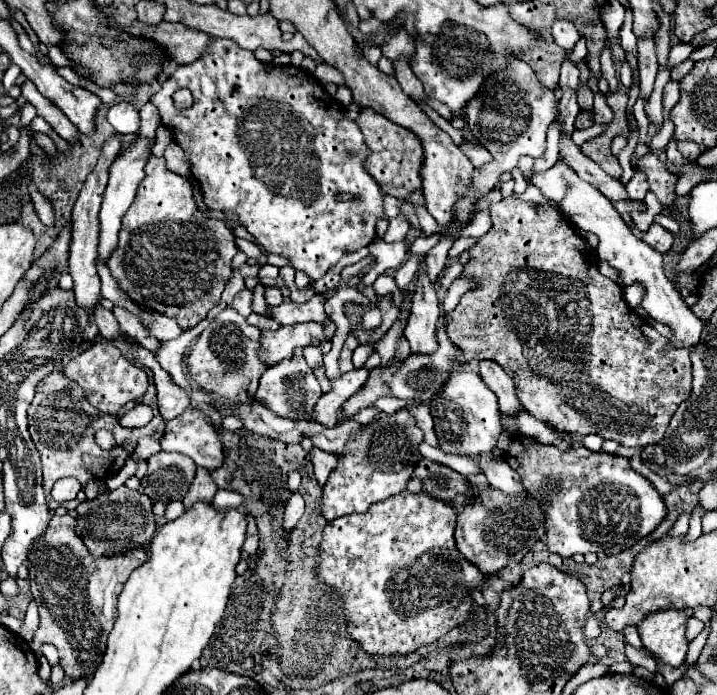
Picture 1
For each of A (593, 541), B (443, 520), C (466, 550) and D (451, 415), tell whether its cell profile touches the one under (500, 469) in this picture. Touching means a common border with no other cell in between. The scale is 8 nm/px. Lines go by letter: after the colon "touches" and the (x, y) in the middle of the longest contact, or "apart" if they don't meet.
A: touches (519, 476)
B: apart
C: touches (507, 494)
D: touches (482, 455)

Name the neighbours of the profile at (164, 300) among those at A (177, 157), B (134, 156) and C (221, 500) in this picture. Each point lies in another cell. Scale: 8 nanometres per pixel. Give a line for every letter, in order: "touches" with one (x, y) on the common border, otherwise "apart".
A: touches (176, 172)
B: touches (128, 209)
C: apart

